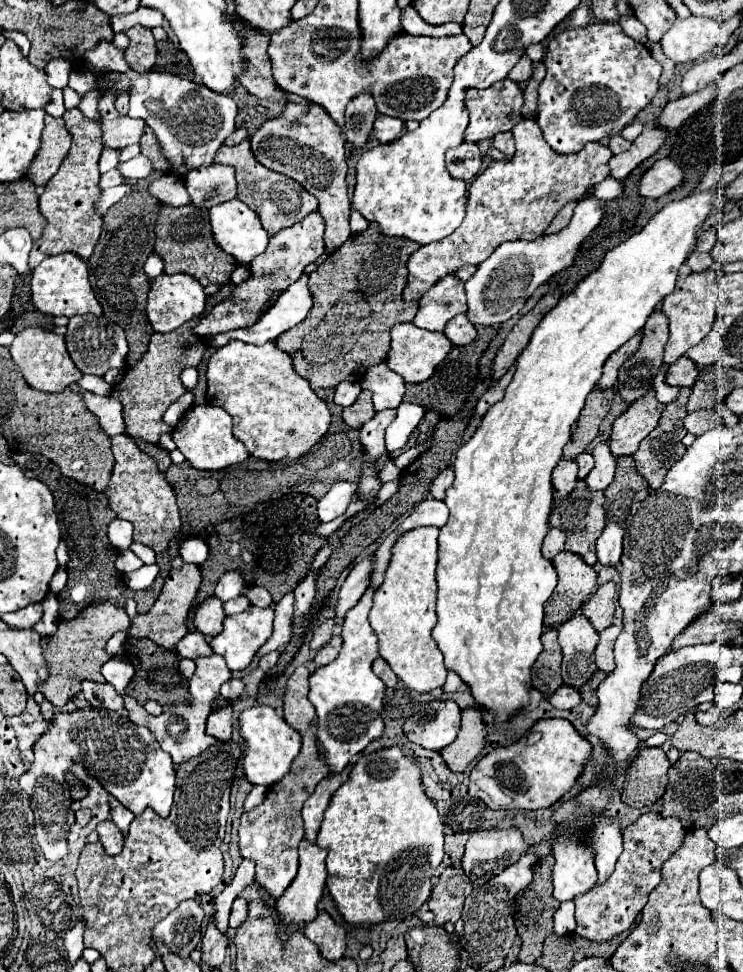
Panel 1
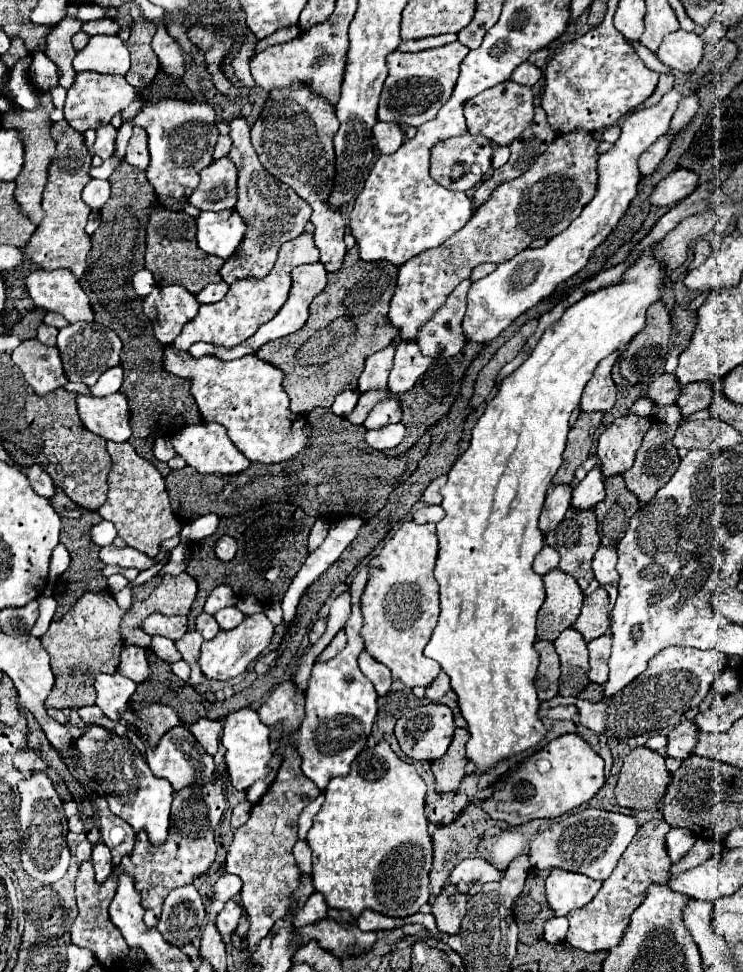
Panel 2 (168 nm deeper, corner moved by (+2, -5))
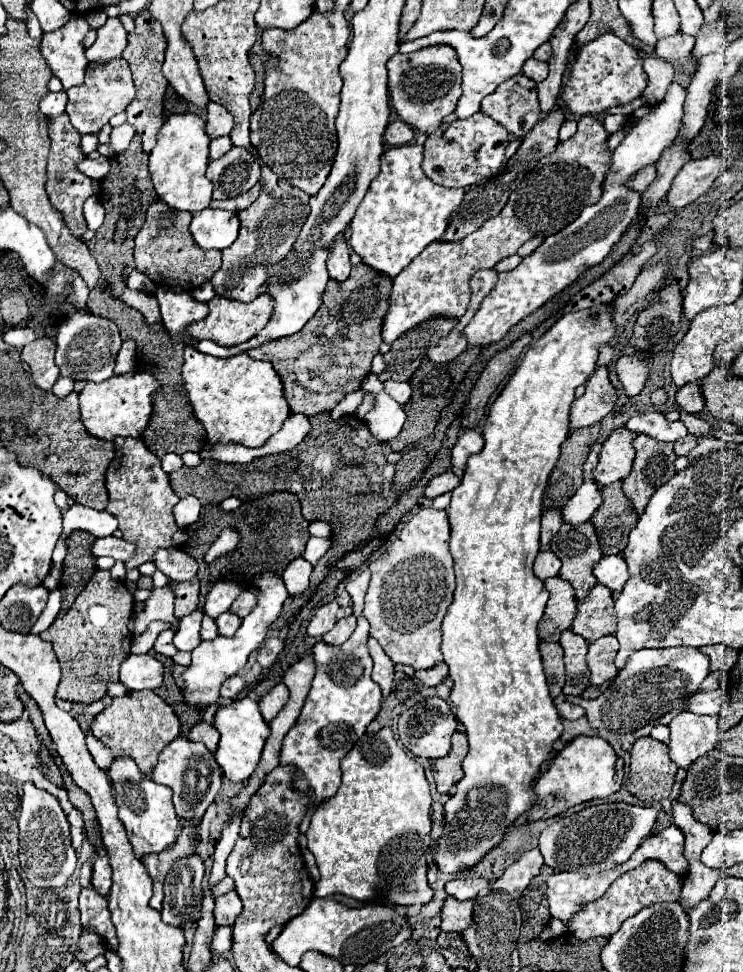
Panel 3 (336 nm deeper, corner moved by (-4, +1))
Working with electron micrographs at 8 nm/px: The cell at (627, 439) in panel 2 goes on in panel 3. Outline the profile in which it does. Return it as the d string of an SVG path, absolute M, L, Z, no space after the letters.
M618 428L606 438L600 450L600 462L592 472L592 478L600 488L624 480L628 476L634 462L634 448L632 448L634 438L636 434L630 432L628 428Z

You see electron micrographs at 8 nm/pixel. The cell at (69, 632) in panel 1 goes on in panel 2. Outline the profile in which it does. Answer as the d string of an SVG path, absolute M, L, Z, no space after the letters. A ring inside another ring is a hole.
M86 592L60 622L50 624L48 632L40 638L44 650L50 654L52 670L56 676L54 688L46 698L48 708L80 708L86 704L94 704L96 674L112 674L120 664L120 650L124 646L120 640L120 620L124 614L126 610L118 608L112 594ZM82 664L86 672L82 672Z

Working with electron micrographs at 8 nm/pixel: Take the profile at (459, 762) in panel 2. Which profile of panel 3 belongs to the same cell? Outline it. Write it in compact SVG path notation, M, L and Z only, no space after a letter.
M462 732L452 736L450 752L432 764L432 776L436 780L436 788L440 794L450 792L462 780L462 760L468 752L468 738Z

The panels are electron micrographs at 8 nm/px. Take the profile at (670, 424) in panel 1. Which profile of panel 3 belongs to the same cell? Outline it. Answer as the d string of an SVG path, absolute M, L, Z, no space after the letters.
M646 434L636 436L632 446L636 450L636 458L632 472L622 482L622 488L640 516L644 514L650 496L676 474L676 454L672 450L672 444L658 442Z

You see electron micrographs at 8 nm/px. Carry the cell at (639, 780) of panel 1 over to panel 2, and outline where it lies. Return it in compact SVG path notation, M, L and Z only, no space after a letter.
M642 746L624 758L624 766L616 784L616 800L624 808L650 810L654 808L670 782L670 772L664 766L664 756Z

